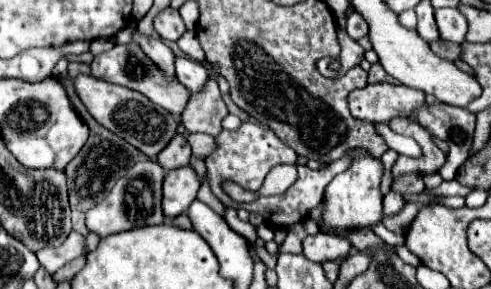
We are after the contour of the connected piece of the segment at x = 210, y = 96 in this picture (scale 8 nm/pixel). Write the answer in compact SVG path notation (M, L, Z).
M208 79L208 91L204 95L192 95L182 111L182 123L188 133L220 135L222 119L228 115L228 107L214 79Z

